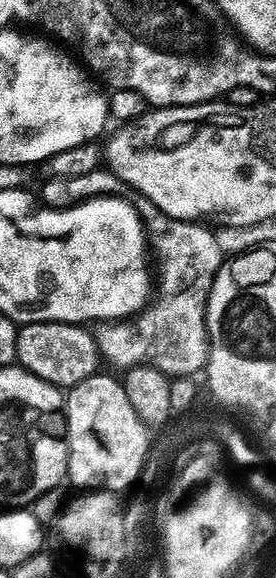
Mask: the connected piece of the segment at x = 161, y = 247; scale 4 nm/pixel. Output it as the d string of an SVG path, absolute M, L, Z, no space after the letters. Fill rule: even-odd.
M132 193L129 201L150 235L149 246L155 249L155 258L159 261L159 290L163 295L155 303L152 301L134 320L115 320L104 325L107 327L103 331L98 331L102 361L122 368L146 363L172 380L198 375L198 370L200 373L207 365L209 349L207 293L225 261L225 253L218 240L203 227L206 225L169 218L144 194Z

